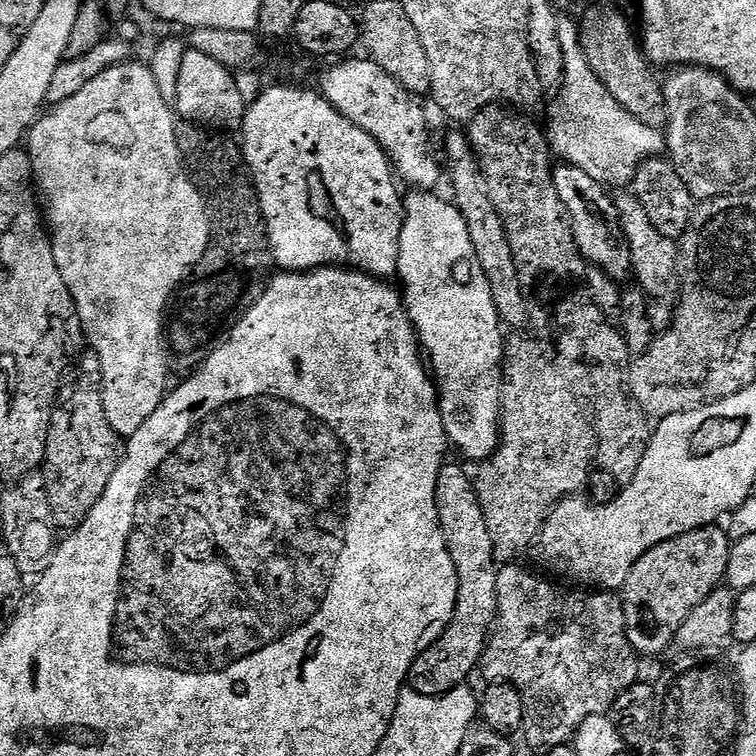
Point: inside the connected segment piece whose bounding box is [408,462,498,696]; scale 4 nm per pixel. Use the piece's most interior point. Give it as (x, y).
(448, 660)

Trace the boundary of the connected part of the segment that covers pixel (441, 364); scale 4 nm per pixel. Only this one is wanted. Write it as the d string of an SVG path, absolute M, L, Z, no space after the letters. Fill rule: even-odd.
M428 190L411 194L406 200L396 267L398 280L404 283L404 308L426 353L451 443L460 444L475 462L483 462L497 446L506 332L494 306L490 282L455 203L447 204Z

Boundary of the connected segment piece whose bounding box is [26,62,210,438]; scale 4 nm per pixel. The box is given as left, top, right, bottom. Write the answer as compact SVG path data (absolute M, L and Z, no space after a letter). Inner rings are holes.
M129 62L107 68L105 72L98 74L98 78L94 78L94 82L82 86L82 90L78 90L78 94L74 94L74 98L66 98L66 102L55 105L51 111L41 115L40 119L32 125L32 130L26 137L26 151L32 163L34 187L42 201L42 212L46 217L46 227L50 233L54 250L54 262L74 298L76 316L80 320L87 343L92 343L92 348L96 351L95 359L100 365L104 389L106 418L119 436L131 438L142 426L142 422L146 422L146 418L150 418L150 414L154 414L154 410L158 410L158 406L164 401L166 389L169 387L169 357L166 355L165 332L166 309L169 307L176 289L184 283L196 263L206 254L210 238L208 211L202 194L192 183L192 177L189 176L188 169L184 167L178 150L178 138L176 137L178 120L174 115L173 105L170 103L169 97L159 88L159 82L155 80L147 63Z

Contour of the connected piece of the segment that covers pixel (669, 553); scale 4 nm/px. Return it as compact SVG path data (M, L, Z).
M709 526L690 530L681 536L670 538L658 546L654 546L628 572L628 577L622 589L622 603L624 606L624 627L628 634L628 641L637 657L660 656L667 648L673 647L676 631L682 622L705 600L712 591L725 583L728 574L728 554L730 551L730 536L720 526Z

